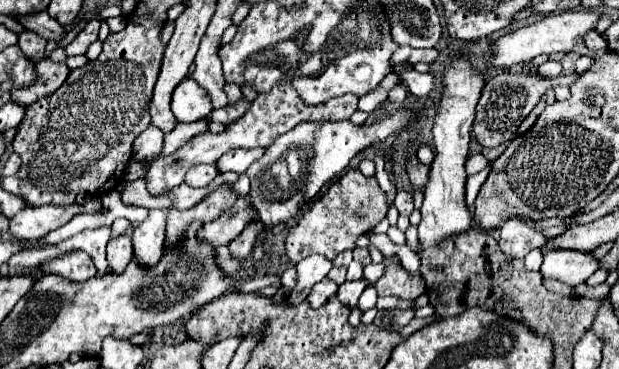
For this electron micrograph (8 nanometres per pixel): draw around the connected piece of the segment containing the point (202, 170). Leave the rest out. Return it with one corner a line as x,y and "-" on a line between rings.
195,165
185,175
185,183
191,187
207,187
217,177
215,165

